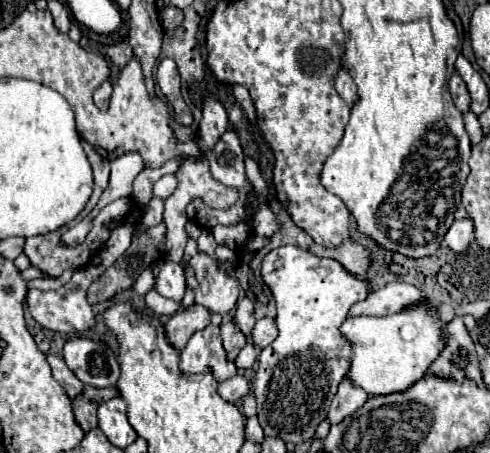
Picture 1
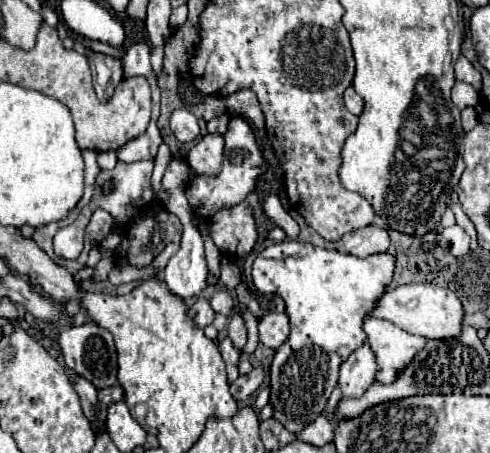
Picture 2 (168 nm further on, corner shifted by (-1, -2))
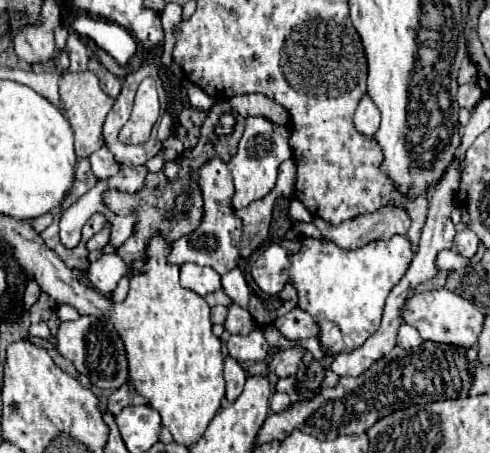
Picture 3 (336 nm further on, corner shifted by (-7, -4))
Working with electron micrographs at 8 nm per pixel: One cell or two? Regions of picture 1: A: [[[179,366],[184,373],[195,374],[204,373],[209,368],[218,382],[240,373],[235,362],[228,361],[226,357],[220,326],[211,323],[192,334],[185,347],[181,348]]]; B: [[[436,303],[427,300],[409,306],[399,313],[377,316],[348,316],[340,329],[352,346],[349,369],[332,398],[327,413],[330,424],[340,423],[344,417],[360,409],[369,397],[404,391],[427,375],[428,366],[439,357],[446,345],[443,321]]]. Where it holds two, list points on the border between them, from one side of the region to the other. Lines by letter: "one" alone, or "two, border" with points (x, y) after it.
A: one
B: two, border (347, 373), (348, 378), (369, 396)

